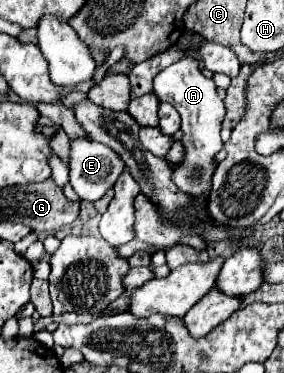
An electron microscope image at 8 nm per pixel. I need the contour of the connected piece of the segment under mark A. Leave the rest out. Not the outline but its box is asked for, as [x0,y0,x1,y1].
[153,57,225,195]

